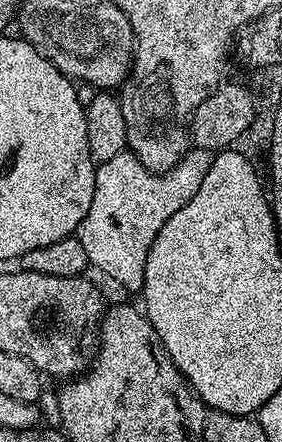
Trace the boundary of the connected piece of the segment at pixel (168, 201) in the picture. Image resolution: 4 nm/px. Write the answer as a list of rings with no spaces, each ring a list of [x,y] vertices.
[[[192,148],[168,173],[154,173],[147,169],[131,151],[98,163],[93,203],[89,203],[89,211],[77,230],[90,268],[100,269],[105,276],[112,277],[127,289],[142,290],[147,252],[167,220],[181,211],[193,195],[197,195],[211,166],[211,159],[212,154],[208,150]]]

